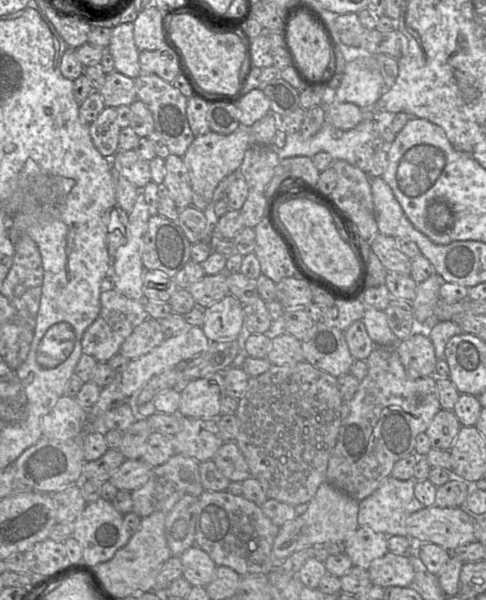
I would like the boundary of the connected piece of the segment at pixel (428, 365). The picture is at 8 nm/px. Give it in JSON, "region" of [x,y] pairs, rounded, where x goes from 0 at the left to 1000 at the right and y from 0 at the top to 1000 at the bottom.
{"region":[[[848,557],[821,568],[813,580],[842,630],[858,632],[891,623],[901,598],[883,560]]]}

